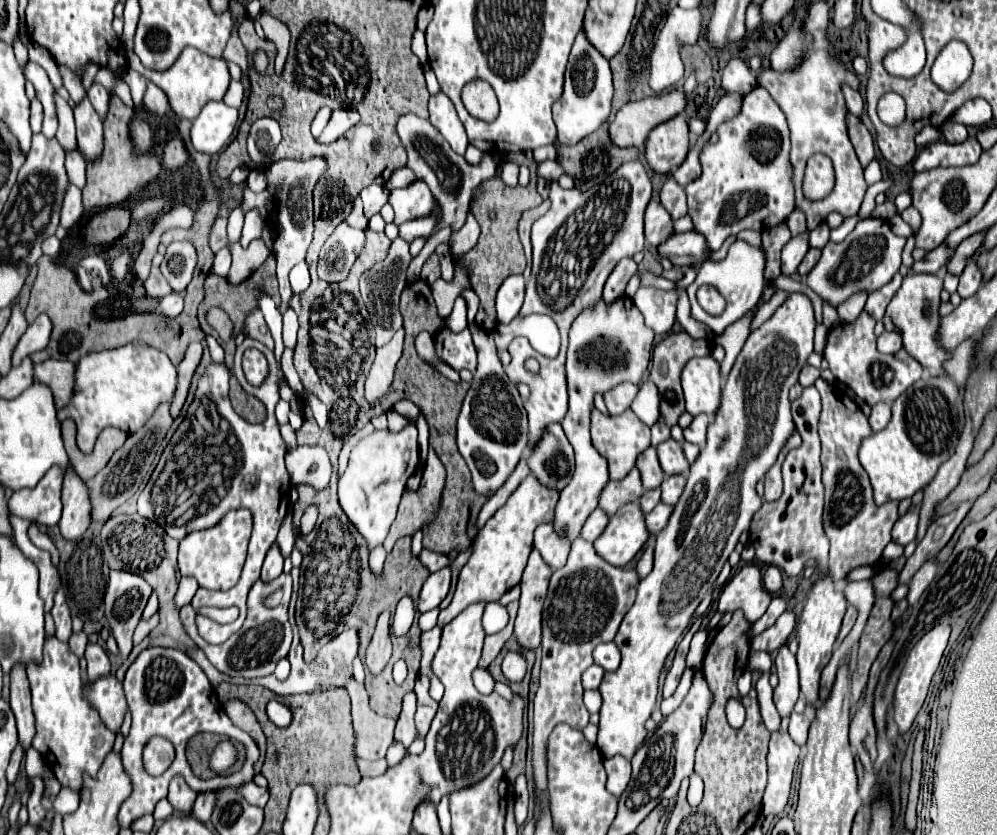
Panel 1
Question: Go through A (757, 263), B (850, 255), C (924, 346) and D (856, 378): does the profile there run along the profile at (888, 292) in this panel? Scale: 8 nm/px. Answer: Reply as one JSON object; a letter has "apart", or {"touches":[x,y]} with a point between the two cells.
{"A":"apart","B":{"touches":[883,285]},"C":{"touches":[891,299]},"D":{"touches":[870,315]}}

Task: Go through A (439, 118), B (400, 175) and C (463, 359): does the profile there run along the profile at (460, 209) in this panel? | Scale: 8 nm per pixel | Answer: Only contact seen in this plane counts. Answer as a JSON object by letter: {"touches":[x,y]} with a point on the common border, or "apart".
{"A":{"touches":[444,138]},"B":{"touches":[412,171]},"C":"apart"}

